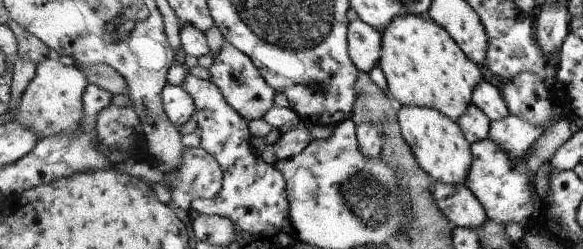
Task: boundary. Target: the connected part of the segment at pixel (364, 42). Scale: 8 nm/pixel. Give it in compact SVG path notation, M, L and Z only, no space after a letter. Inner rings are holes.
M360 19L350 23L347 51L358 72L370 74L381 57L381 33Z

